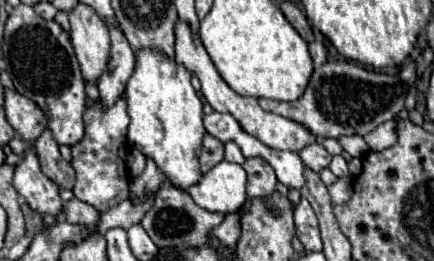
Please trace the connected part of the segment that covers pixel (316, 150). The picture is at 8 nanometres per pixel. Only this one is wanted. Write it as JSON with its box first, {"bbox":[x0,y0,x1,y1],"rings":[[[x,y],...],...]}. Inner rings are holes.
{"bbox":[299,142,331,172],"rings":[[[319,142],[307,144],[307,146],[299,152],[299,156],[301,156],[303,164],[309,166],[311,170],[315,170],[315,172],[321,172],[321,170],[327,168],[329,162],[331,162],[331,154],[329,154]]]}

